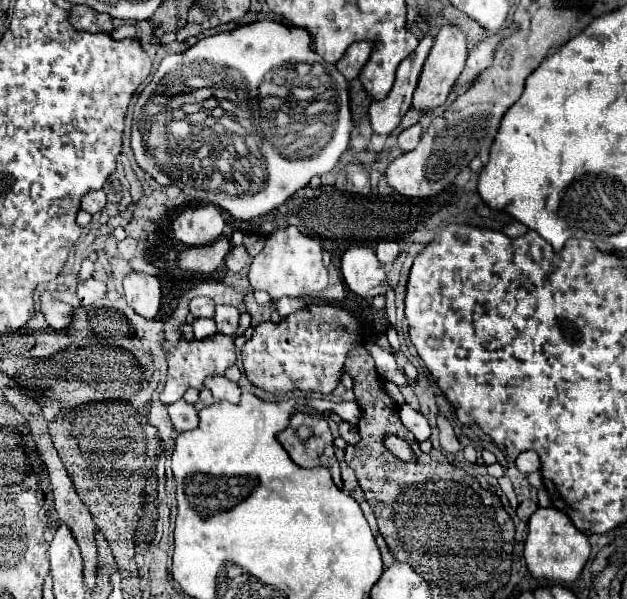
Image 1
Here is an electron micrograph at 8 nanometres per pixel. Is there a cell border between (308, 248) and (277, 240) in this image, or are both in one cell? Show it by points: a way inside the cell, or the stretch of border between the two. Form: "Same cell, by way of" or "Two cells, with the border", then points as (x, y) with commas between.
Same cell, by way of (294, 259)

